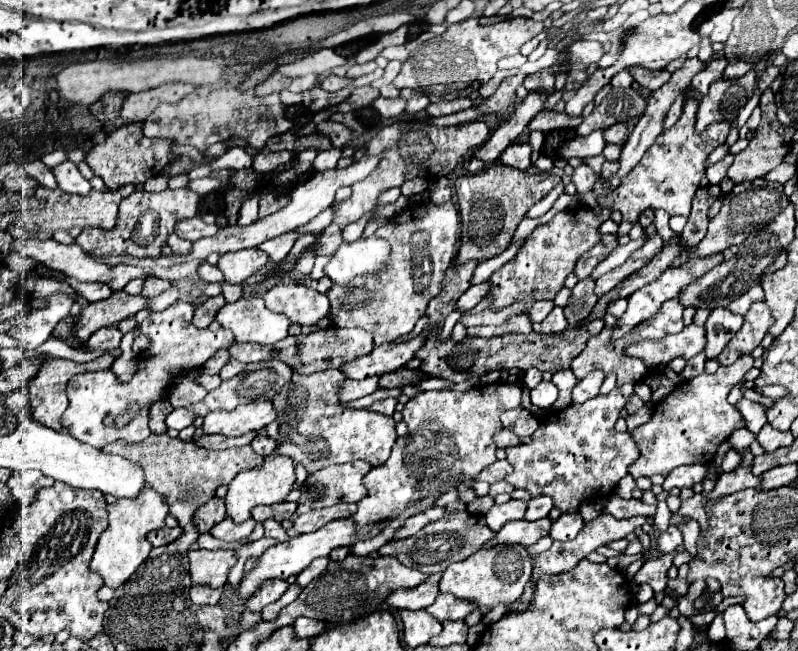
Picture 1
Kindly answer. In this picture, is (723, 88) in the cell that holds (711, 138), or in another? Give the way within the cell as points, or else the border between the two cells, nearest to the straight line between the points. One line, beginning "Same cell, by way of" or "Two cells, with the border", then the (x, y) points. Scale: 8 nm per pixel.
Two cells, with the border (699, 102), (695, 126), (695, 130), (698, 133), (704, 132), (708, 125), (715, 124), (715, 122), (731, 122)

